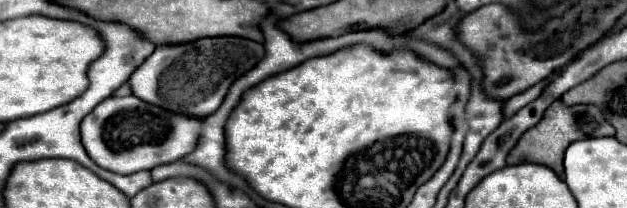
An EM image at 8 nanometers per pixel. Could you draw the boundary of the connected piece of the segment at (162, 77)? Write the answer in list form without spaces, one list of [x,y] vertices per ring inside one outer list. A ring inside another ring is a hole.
[[[203,38],[181,46],[159,46],[155,52],[131,74],[131,94],[143,102],[189,118],[205,118],[213,114],[223,102],[231,82],[251,70],[265,50],[263,44],[245,38]]]

